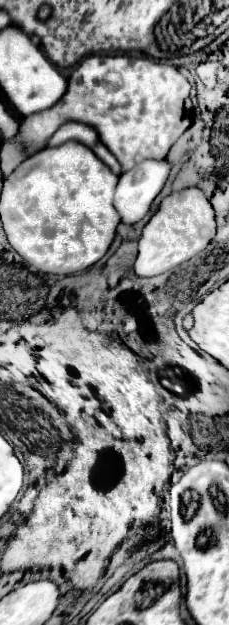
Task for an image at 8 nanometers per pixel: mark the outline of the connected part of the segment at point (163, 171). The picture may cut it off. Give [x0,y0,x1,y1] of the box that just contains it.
[115,160,171,224]

